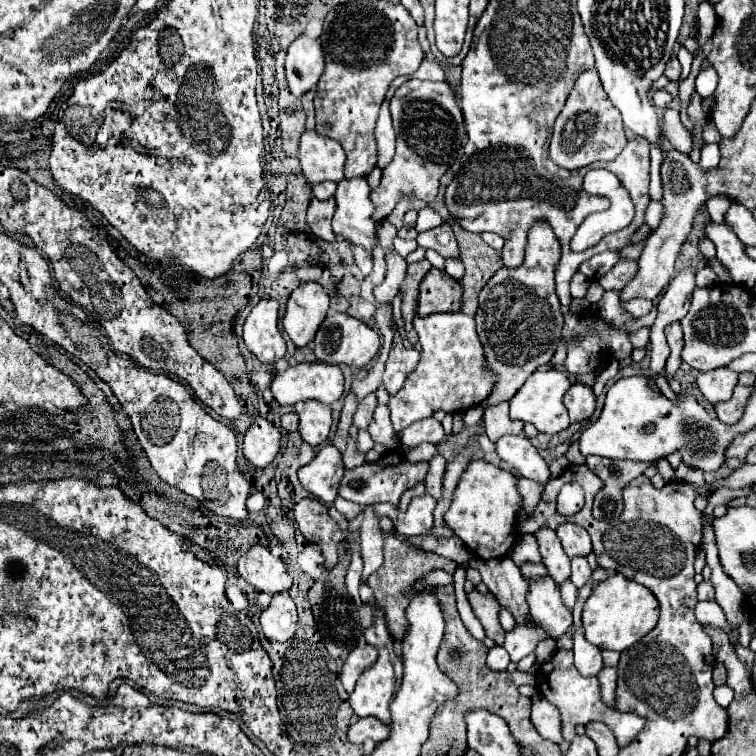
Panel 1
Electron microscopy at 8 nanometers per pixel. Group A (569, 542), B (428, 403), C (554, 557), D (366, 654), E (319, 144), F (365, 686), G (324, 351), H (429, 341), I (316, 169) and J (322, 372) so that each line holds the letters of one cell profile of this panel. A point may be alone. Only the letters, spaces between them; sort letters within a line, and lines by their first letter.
A
B H
C
D
E I
F
G
J

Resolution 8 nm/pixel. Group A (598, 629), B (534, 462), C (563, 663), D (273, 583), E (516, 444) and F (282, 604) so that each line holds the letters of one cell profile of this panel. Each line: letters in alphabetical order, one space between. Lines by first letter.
A
B E
C
D
F

